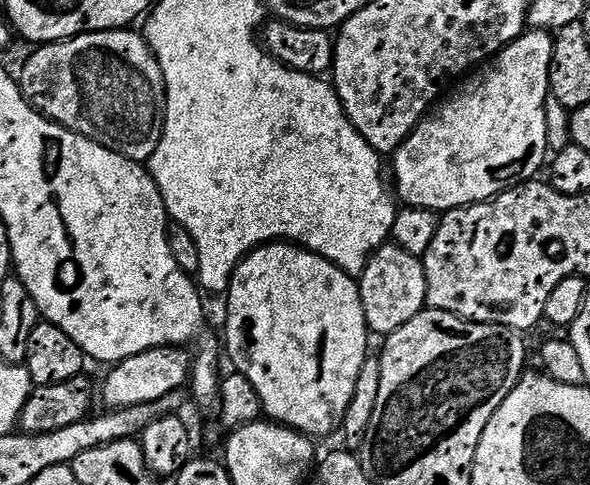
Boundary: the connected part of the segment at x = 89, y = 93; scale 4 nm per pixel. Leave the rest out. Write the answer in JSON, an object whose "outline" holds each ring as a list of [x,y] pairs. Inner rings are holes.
{"outline":[[[125,28],[122,30],[89,30],[83,34],[77,34],[74,38],[65,38],[63,42],[54,42],[51,44],[40,44],[35,47],[36,50],[24,62],[24,67],[18,73],[20,90],[24,93],[24,98],[32,105],[37,112],[45,114],[59,126],[65,126],[67,130],[73,130],[76,134],[86,136],[130,160],[144,164],[151,158],[156,142],[152,141],[157,137],[158,131],[162,125],[162,91],[164,88],[164,77],[160,71],[158,60],[153,56],[151,48],[143,35],[135,29]]]}

